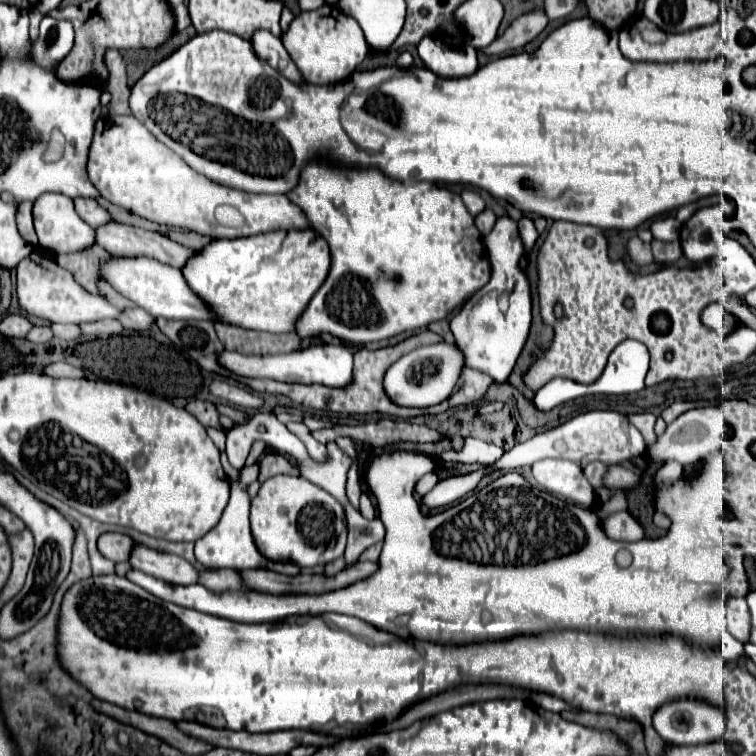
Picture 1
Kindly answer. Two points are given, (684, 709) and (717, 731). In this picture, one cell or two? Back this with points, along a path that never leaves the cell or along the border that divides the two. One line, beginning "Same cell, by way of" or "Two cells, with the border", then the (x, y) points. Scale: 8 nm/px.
Same cell, by way of (701, 713)

